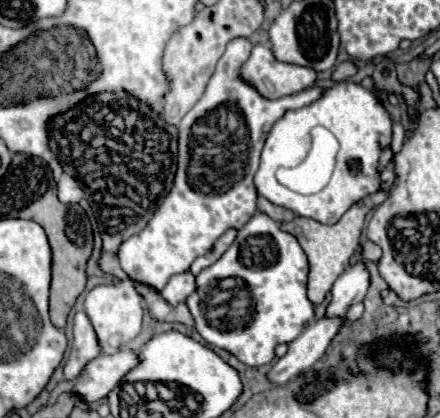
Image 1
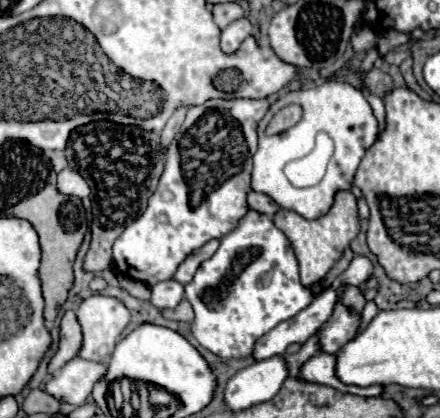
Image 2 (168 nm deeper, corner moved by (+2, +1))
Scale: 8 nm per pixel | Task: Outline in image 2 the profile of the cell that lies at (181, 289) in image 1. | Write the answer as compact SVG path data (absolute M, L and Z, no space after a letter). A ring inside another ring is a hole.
M172 279L168 281L162 281L162 283L156 283L152 287L152 297L150 297L150 303L156 307L156 309L172 309L180 303L180 299L184 297L184 287Z

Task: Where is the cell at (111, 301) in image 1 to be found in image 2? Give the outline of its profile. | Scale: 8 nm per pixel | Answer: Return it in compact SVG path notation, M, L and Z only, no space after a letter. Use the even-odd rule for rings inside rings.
M92 295L82 301L76 317L82 327L82 347L78 357L106 363L130 321L128 309L114 297Z

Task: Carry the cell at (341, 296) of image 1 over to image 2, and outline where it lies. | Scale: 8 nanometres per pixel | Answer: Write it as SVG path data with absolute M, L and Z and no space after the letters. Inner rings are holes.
M324 289L322 295L318 295L312 305L308 305L296 317L276 325L270 333L260 337L256 341L256 347L252 349L252 357L256 361L264 361L282 355L286 347L292 343L306 343L332 315L334 305L336 305L336 291Z

